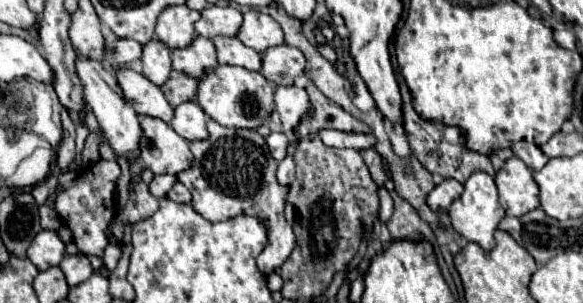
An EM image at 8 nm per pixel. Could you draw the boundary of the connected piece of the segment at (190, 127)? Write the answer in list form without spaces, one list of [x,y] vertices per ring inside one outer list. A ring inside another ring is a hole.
[[[188,101],[174,109],[174,119],[170,127],[186,141],[202,141],[204,137],[208,137],[206,123],[208,123],[208,115],[200,109],[200,105]]]

